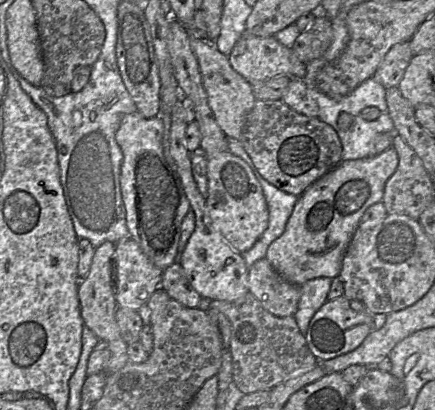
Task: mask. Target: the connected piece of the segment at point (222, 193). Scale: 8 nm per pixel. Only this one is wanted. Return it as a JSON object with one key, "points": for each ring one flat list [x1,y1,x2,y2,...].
{"points":[[230,151,207,158,209,217,223,239,238,253,252,248,268,226,268,207,262,187,248,164]]}

